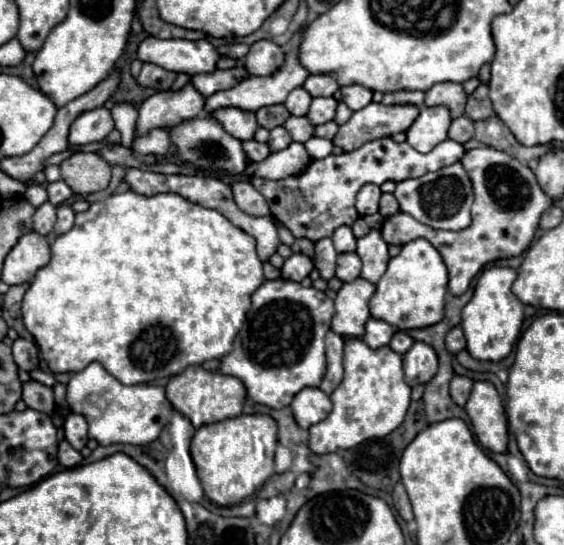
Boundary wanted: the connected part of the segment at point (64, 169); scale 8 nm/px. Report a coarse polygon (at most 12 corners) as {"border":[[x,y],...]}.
{"border":[[75,153],[59,169],[79,195],[101,191],[111,165],[97,153]]}

